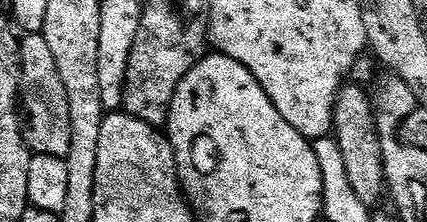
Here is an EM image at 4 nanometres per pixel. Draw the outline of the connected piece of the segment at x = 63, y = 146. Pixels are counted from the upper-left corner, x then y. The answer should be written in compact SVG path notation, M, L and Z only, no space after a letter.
M42 33L22 35L19 44L19 88L21 110L25 115L25 137L27 149L32 155L44 154L66 159L71 147L71 121L69 120L69 100L65 96L65 84L61 84L61 72L57 72L57 62L49 44L45 44Z

